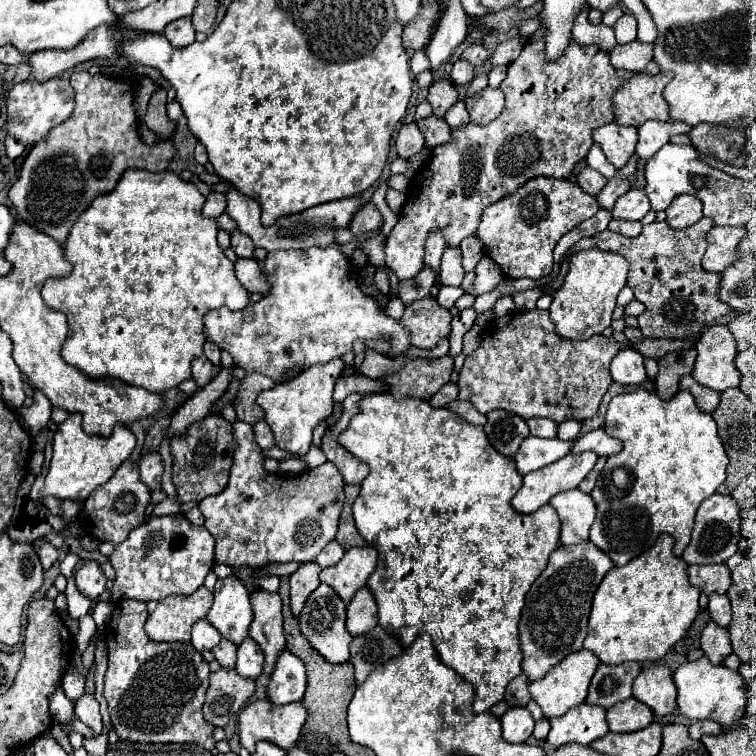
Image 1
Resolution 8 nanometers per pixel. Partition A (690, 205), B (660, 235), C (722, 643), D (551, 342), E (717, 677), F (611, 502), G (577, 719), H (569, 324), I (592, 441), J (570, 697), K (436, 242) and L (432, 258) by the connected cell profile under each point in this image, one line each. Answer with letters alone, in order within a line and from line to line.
A
B
C
D
E
F
G
H
I
J
K L

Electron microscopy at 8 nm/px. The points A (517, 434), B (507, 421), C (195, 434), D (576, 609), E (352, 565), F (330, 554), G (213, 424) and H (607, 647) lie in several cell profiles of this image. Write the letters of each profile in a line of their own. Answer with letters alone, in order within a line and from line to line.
A B
C G
D
E
F
H

